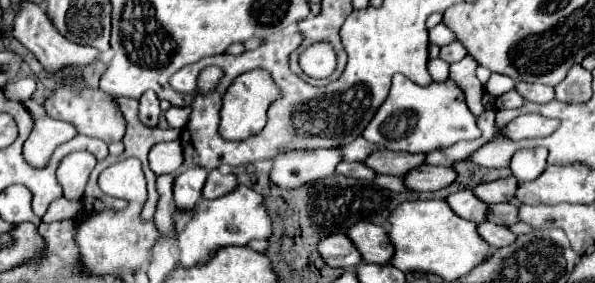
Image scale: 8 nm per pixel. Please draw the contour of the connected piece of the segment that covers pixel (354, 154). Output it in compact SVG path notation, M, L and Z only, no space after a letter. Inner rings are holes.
M358 137L358 139L354 139L350 145L340 147L340 151L342 151L342 161L364 161L364 157L368 155L370 149L378 149L378 145L372 145L372 143L368 143L366 139Z

